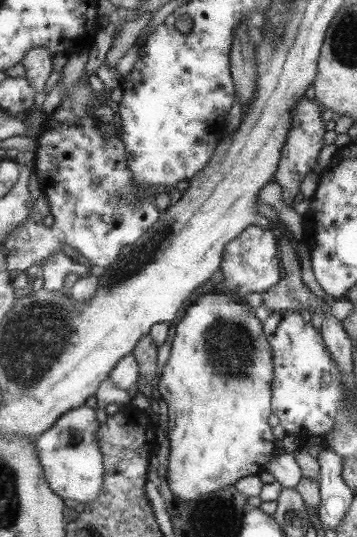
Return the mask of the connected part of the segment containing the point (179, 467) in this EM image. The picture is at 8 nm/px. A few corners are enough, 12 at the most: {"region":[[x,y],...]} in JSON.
{"region":[[237,296],[174,325],[171,492],[259,476],[274,350]]}

